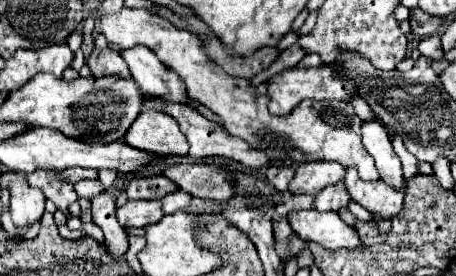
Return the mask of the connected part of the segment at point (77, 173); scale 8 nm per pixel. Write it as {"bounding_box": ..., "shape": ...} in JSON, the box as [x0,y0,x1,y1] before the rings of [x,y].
{"bounding_box":[63,167,99,183],"shape":[[[71,167],[71,169],[65,169],[65,171],[63,171],[63,177],[69,179],[71,183],[77,183],[77,181],[81,181],[81,179],[97,179],[97,177],[99,177],[99,171],[83,169],[83,167]]]}

